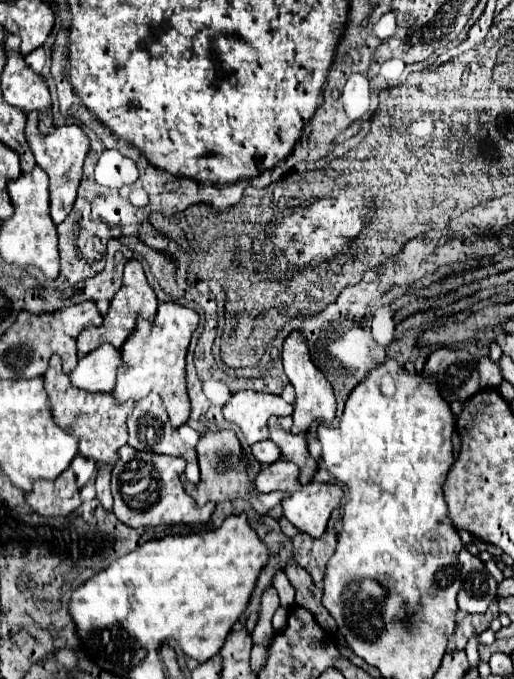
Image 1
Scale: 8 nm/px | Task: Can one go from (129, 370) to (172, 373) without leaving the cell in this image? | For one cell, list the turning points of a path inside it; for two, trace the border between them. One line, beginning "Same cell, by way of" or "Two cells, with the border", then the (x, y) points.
Same cell, by way of (151, 368)

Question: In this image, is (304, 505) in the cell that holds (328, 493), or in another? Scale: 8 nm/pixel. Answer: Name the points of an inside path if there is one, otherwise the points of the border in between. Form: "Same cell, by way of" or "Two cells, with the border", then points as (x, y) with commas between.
Same cell, by way of (315, 499)

